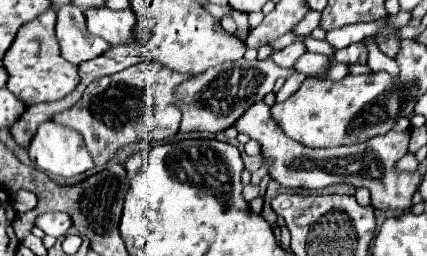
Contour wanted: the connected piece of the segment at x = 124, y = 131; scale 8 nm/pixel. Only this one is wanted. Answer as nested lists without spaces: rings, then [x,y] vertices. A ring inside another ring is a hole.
[[[141,62],[119,74],[105,76],[87,86],[83,98],[69,110],[55,114],[53,120],[83,134],[85,144],[97,166],[105,166],[117,150],[137,140],[167,140],[179,132],[181,110],[177,110],[177,84],[193,78],[193,74],[173,72],[157,62]]]

